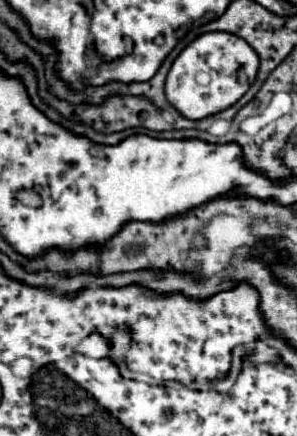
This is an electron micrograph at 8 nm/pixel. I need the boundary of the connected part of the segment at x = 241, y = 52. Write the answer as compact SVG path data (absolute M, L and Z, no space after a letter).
M209 32L193 40L173 62L165 94L167 102L185 118L201 120L233 106L255 82L259 66L257 52L239 36L225 32Z

